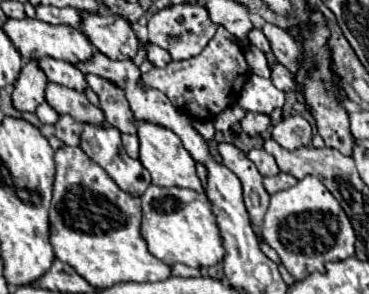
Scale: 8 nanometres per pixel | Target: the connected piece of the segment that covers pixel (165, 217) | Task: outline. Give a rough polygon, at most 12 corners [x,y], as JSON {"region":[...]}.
{"region":[[150,184],[142,238],[164,264],[210,268],[224,246],[206,194]]}

